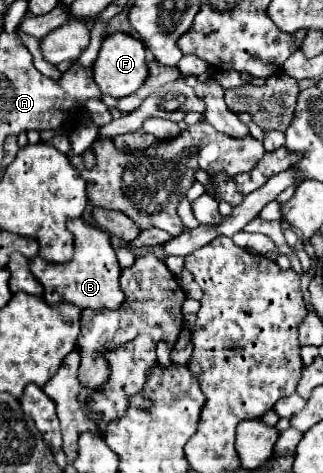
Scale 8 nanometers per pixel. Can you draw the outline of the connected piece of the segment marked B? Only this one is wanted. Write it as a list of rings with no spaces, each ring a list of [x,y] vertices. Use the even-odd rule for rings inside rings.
[[[81,218],[67,222],[67,230],[75,236],[75,254],[73,254],[71,262],[67,262],[63,266],[55,266],[51,262],[43,262],[43,258],[39,258],[39,256],[29,260],[31,274],[45,288],[43,300],[51,306],[67,302],[67,304],[73,304],[81,310],[85,310],[85,308],[91,308],[97,312],[99,310],[119,310],[119,306],[125,300],[123,290],[119,286],[121,268],[119,268],[117,256],[111,248],[107,232],[99,230],[93,224],[83,222]]]

